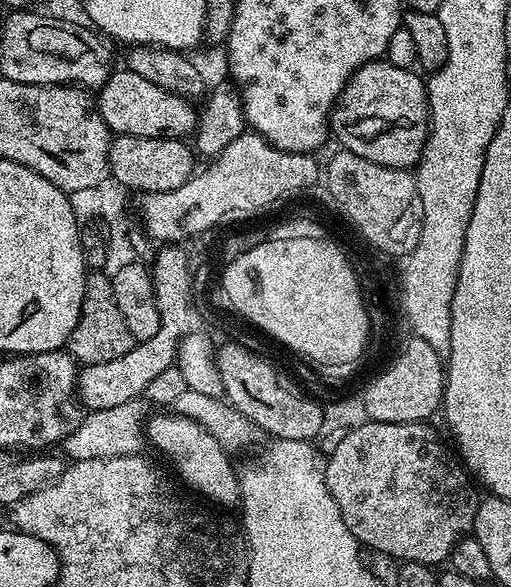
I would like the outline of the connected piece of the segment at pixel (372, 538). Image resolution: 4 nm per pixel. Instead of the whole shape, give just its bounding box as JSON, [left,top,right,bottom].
[326,422,478,565]

